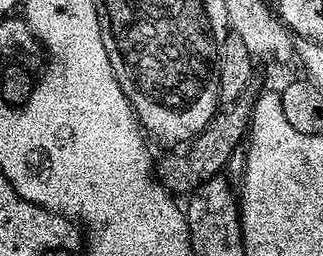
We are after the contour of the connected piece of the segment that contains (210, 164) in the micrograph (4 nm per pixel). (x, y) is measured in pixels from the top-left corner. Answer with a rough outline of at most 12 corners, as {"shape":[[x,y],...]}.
{"shape":[[254,97],[226,103],[155,172],[174,194],[194,192],[242,147]]}

